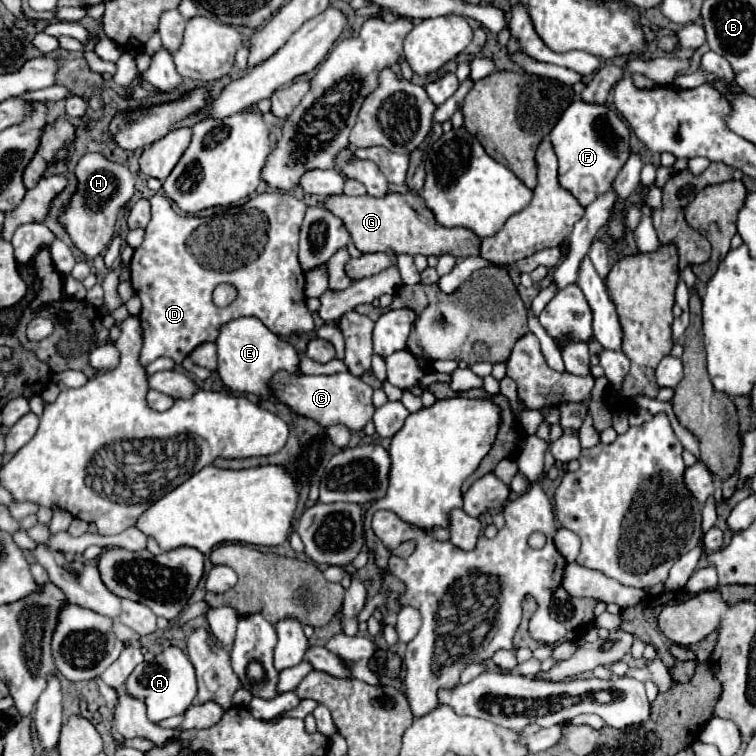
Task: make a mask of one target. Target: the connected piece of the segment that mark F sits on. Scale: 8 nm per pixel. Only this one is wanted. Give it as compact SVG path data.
M575 100L561 116L561 120L553 126L551 130L551 144L555 148L555 154L559 158L559 186L563 186L565 190L569 190L577 202L581 206L589 206L595 198L599 198L601 194L605 194L613 182L615 182L615 174L619 174L619 170L625 166L631 148L629 148L629 130L627 124L623 122L623 118L607 108L607 106L599 106L599 104L587 104L583 100Z

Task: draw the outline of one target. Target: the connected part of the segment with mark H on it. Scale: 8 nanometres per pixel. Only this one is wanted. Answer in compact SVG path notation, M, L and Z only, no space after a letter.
M87 152L77 160L75 178L77 178L77 190L57 220L69 234L71 242L87 258L95 258L109 246L115 232L117 214L121 206L125 206L135 192L135 180L127 166L111 162L99 152Z

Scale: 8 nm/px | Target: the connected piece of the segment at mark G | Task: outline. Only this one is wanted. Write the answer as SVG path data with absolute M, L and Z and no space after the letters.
M407 192L407 194L387 194L383 198L373 198L373 196L329 196L323 206L327 206L327 210L331 210L331 214L335 214L337 218L343 220L347 232L351 234L353 244L357 246L357 250L361 250L363 254L367 252L385 252L385 254L423 254L423 256L441 256L441 254L453 254L457 258L465 258L465 256L477 256L479 254L479 244L481 240L467 228L445 228L439 226L431 214L431 210L427 210L419 200L415 200L415 194Z

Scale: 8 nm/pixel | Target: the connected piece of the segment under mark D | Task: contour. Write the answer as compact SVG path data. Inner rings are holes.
M267 192L211 218L179 216L173 212L169 198L161 194L155 194L149 202L151 222L145 228L145 238L129 264L131 284L143 302L143 310L139 314L143 328L141 366L147 366L159 356L173 358L175 364L181 364L183 358L189 356L199 344L215 342L219 336L219 326L243 316L259 318L277 336L289 336L293 332L305 334L315 328L313 316L305 306L305 272L297 260L299 230L307 208L301 200L285 192ZM223 282L235 286L237 298L229 306L217 308L211 294L215 286Z

